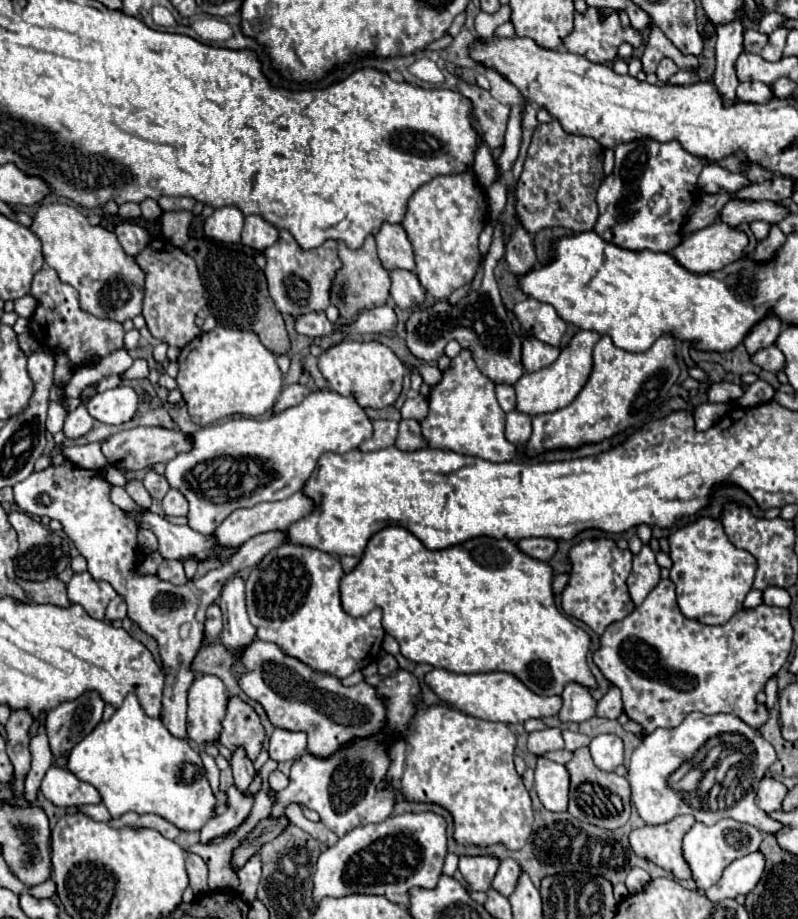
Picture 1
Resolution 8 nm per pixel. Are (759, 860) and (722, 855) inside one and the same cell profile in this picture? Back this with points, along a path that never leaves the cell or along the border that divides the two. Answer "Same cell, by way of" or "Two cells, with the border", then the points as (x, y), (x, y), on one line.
Two cells, with the border (704, 892), (721, 879), (725, 867), (728, 867), (735, 859), (740, 859), (749, 853), (759, 850)

